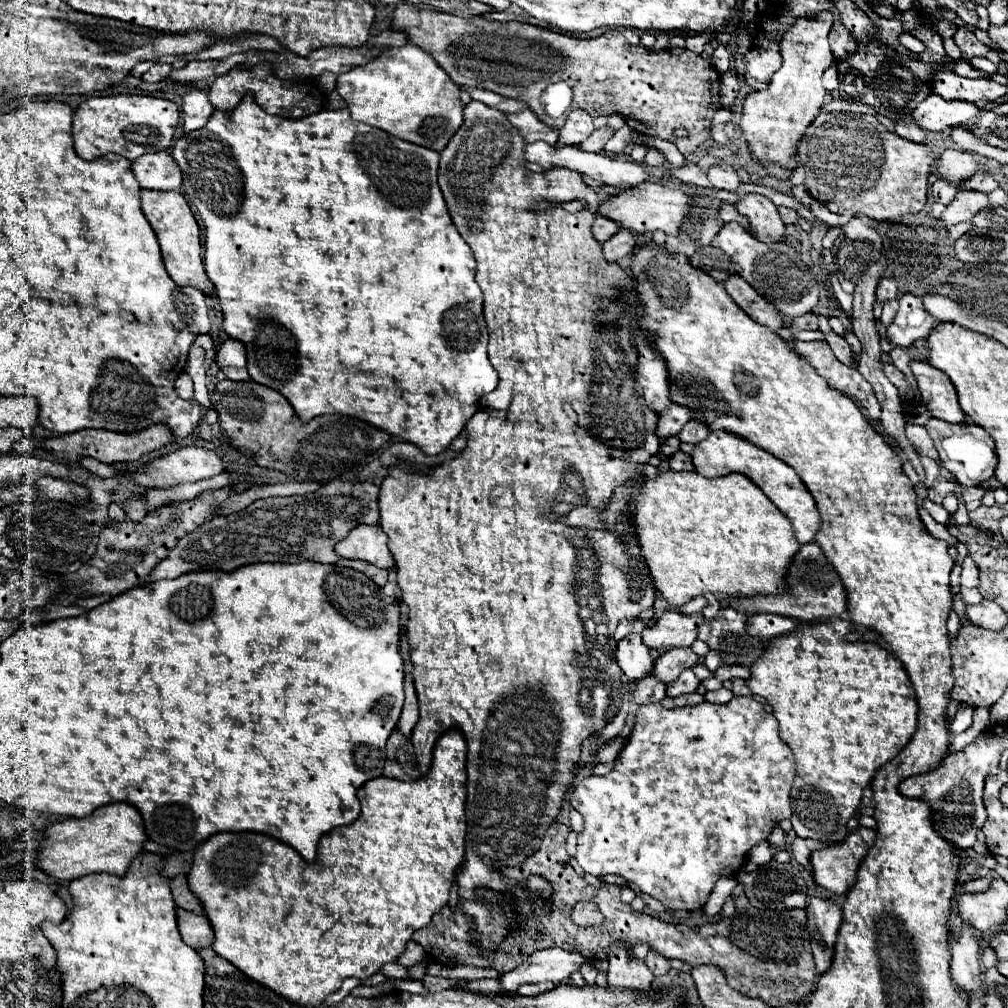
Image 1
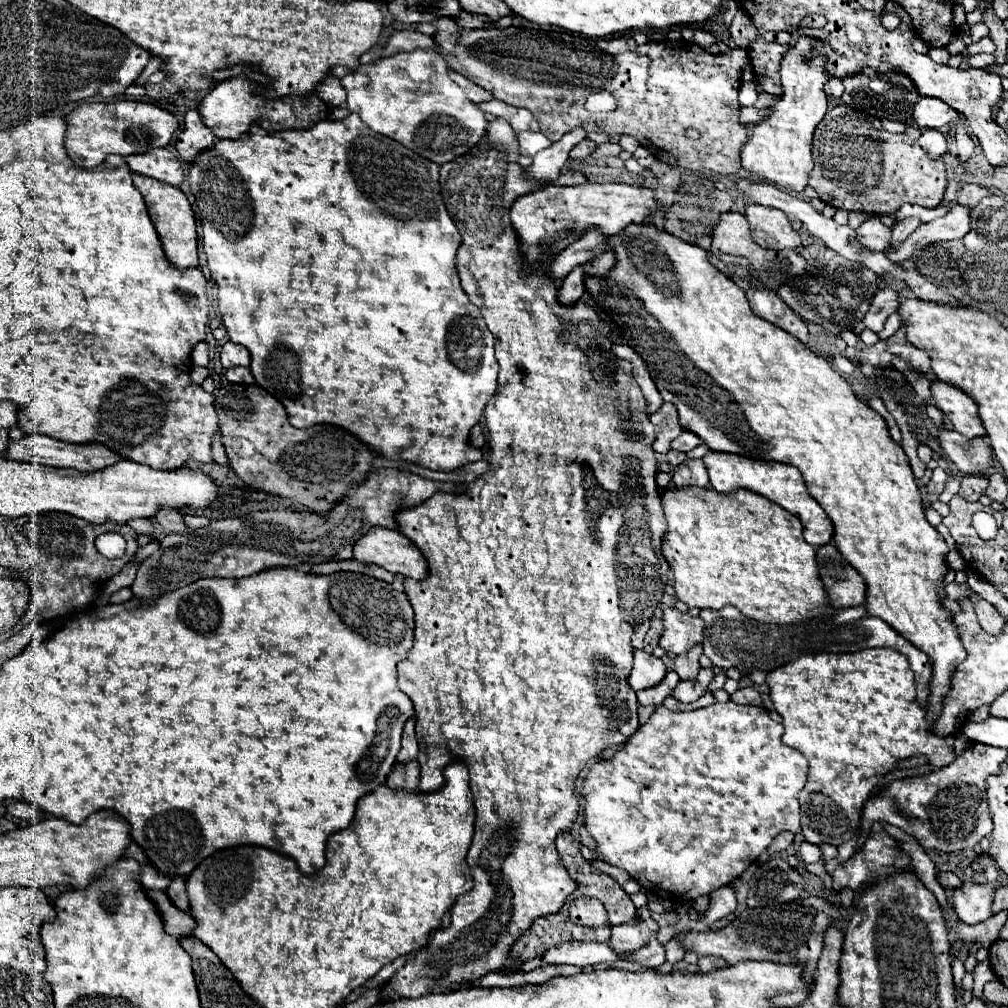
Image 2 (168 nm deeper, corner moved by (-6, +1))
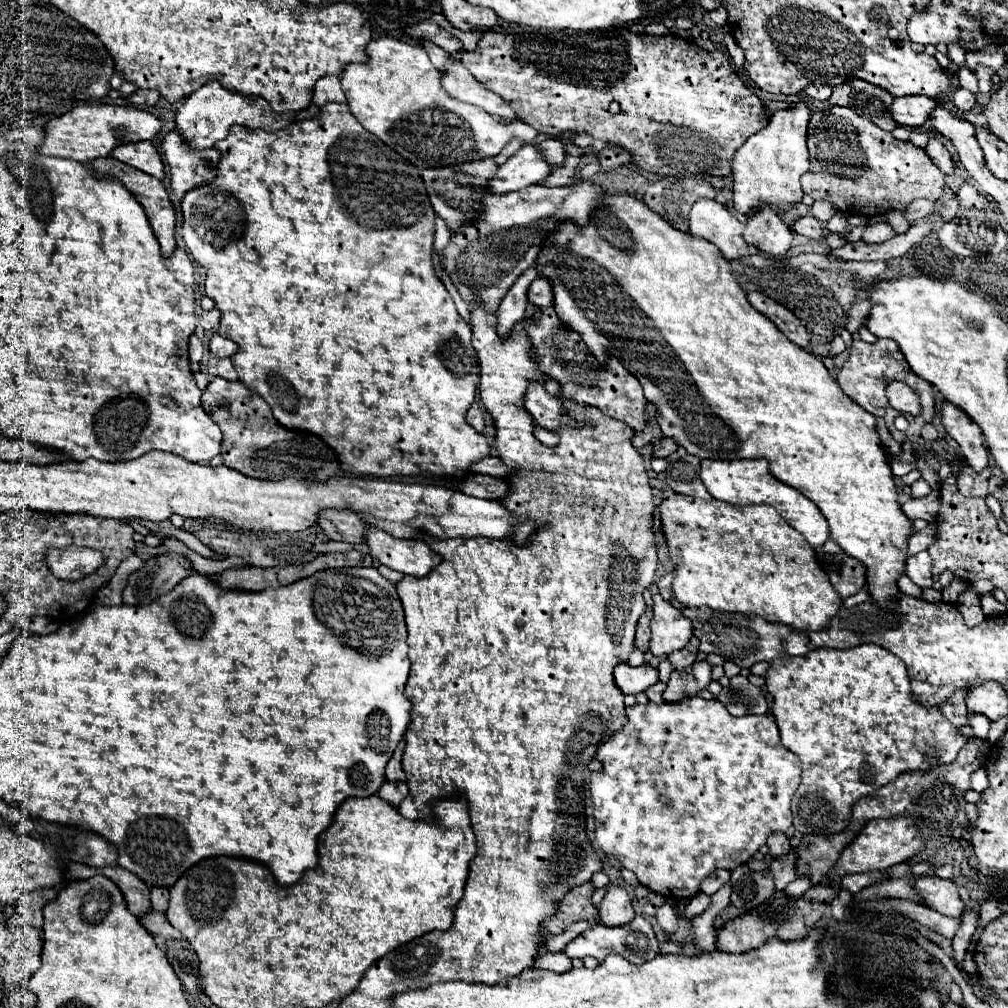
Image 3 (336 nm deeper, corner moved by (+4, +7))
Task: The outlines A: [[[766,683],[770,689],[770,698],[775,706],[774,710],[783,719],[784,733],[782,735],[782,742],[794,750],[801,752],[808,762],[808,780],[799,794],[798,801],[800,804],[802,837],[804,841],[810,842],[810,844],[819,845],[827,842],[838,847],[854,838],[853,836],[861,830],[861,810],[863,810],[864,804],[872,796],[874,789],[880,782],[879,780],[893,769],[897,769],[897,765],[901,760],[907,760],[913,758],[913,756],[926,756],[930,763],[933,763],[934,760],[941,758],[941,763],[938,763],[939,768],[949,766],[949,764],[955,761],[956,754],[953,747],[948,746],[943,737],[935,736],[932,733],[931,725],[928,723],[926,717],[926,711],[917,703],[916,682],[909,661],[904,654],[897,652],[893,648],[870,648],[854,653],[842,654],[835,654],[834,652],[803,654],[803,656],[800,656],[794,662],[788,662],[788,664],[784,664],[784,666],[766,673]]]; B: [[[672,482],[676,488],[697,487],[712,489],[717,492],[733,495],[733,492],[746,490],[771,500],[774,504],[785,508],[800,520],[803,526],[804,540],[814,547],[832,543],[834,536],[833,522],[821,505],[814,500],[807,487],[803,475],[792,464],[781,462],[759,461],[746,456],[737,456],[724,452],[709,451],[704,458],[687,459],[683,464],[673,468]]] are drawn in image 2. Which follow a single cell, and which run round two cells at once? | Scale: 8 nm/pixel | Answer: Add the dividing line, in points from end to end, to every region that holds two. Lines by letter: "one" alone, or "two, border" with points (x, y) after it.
A: one
B: two, border (702, 458), (707, 473), (712, 488)

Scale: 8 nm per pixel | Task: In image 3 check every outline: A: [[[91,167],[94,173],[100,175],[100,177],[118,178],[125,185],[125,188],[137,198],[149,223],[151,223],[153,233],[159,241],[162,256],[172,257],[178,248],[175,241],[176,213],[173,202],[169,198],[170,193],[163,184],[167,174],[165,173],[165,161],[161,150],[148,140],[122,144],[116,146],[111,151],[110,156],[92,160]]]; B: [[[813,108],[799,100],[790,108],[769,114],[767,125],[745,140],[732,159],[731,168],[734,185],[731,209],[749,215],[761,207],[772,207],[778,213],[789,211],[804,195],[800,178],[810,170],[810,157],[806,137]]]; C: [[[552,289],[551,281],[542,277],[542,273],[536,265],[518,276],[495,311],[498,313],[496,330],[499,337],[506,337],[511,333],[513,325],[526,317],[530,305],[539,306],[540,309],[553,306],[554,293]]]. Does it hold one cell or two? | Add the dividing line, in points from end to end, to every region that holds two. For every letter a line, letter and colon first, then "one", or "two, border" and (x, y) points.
A: two, border (110, 156), (136, 169), (162, 181)
B: one
C: two, border (541, 277), (537, 277), (528, 288), (527, 300), (530, 304)

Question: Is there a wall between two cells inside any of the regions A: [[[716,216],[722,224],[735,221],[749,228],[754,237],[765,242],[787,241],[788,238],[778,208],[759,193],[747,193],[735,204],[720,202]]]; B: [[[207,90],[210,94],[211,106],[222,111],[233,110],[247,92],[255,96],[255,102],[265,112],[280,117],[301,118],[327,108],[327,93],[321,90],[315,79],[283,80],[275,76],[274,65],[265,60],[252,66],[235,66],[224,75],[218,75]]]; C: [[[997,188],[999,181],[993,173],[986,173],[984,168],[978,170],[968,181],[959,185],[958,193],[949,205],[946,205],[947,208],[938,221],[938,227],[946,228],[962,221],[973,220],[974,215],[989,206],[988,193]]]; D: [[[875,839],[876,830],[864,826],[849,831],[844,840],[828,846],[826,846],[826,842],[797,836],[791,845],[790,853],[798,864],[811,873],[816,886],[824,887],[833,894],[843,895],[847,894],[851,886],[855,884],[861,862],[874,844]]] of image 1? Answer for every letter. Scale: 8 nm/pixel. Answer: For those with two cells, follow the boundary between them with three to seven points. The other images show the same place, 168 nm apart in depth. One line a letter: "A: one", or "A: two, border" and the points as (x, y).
A: two, border (734, 204), (735, 208), (747, 219), (749, 227)
B: one
C: two, border (958, 190), (981, 190), (987, 193)
D: two, border (825, 846), (816, 848), (809, 855), (808, 861), (811, 872)

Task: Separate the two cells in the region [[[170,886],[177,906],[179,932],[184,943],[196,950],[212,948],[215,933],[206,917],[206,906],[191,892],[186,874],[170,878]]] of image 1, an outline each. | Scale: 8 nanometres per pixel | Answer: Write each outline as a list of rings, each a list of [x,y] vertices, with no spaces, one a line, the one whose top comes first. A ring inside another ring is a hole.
[[[180,874],[175,878],[170,878],[170,886],[176,906],[184,911],[206,915],[206,906],[203,906],[202,900],[199,900],[188,886],[186,874]]]
[[[176,908],[179,932],[184,943],[195,948],[212,948],[215,941],[213,926],[206,915],[199,915]]]

